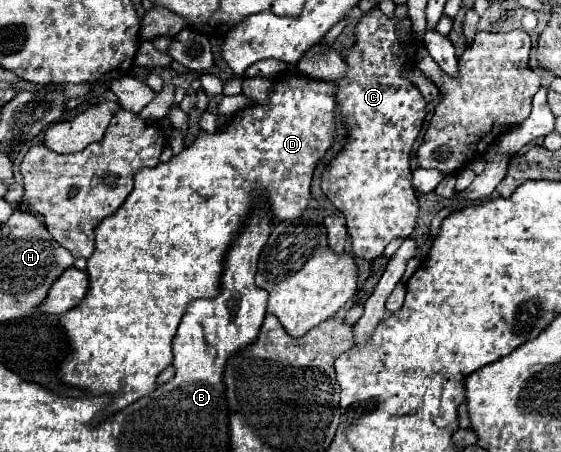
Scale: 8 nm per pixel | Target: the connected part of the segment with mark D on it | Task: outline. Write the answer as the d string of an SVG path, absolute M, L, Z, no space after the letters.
M284 73L270 93L270 103L254 103L238 111L228 127L214 135L202 131L190 147L168 163L136 173L134 189L122 207L94 229L96 249L86 261L90 283L84 301L60 315L60 325L68 335L68 355L58 369L58 379L64 385L78 387L90 395L110 397L112 393L106 405L108 415L122 411L158 387L156 377L172 365L172 339L188 301L218 295L224 255L254 201L268 197L274 223L296 219L308 207L314 167L334 141L334 89L330 81L316 81L302 73Z

